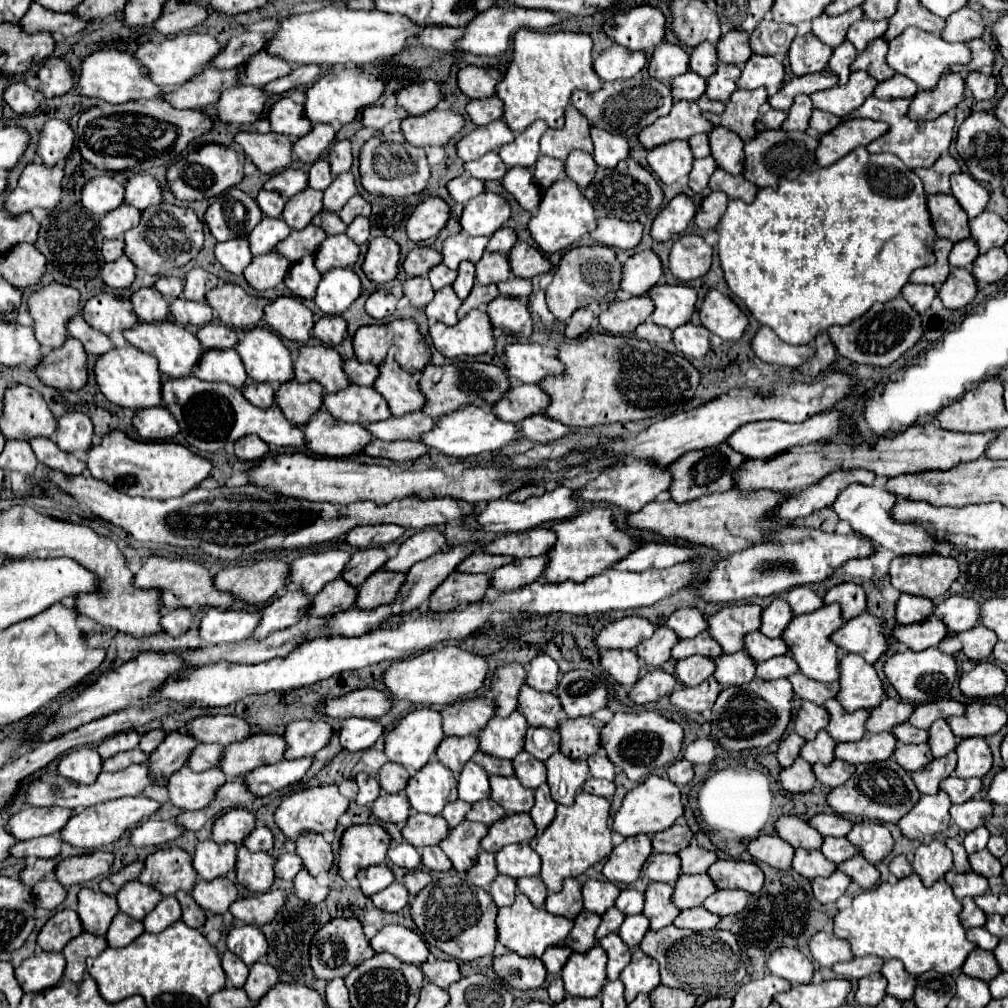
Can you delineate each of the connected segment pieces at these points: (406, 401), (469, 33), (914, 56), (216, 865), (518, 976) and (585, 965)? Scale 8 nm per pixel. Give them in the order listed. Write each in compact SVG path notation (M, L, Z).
M392 356L380 368L380 378L376 380L376 390L386 398L394 416L404 416L410 412L418 412L426 404L426 396L418 386L418 378L406 370L402 370Z
M504 4L504 6L492 6L488 8L488 12L480 12L480 16L476 16L476 20L472 20L472 24L468 24L464 28L464 40L460 40L458 48L470 54L478 54L478 56L500 56L510 48L512 36L520 30L546 30L550 26L558 26L564 20L564 16L550 12L550 10L526 10L520 8L516 4Z
M906 28L902 36L890 40L888 44L890 44L890 50L888 50L890 68L894 68L898 74L904 74L910 80L914 80L920 90L934 90L938 80L942 78L942 74L946 74L950 70L950 66L968 64L972 60L970 48L966 44L950 44L950 42L942 40L938 34L924 32L920 28Z
M212 840L200 842L194 852L194 870L202 880L214 880L226 876L236 866L234 844L214 844Z
M514 952L494 958L494 972L500 980L504 980L506 984L518 990L532 990L542 986L548 974L540 958L532 960L532 958L516 956Z
M596 946L584 954L572 954L562 968L564 988L570 996L598 996L606 984L606 952Z

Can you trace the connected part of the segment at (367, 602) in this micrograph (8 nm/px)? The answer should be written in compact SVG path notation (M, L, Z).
M378 570L368 576L362 586L358 586L358 596L354 606L360 610L372 610L378 604L390 604L400 590L406 574L396 574L388 570Z

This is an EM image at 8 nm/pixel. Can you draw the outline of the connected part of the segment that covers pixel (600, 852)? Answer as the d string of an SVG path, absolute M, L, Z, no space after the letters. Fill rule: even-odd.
M582 792L580 796L576 796L576 802L572 806L558 806L552 824L532 838L530 846L542 858L540 878L544 880L550 892L560 892L564 878L576 878L596 862L608 860L614 848L608 818L610 818L610 800Z

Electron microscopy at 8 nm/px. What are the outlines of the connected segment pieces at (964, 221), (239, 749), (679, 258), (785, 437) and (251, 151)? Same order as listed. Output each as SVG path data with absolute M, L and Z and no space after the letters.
M952 194L928 196L928 210L932 214L932 224L938 238L948 238L952 242L970 238L968 214L960 208L958 200Z
M254 734L248 740L242 740L240 744L226 746L224 760L218 766L228 776L228 780L234 780L246 776L258 766L280 762L284 758L284 750L286 750L286 740L282 736Z
M690 234L680 236L670 252L670 270L672 274L682 280L702 278L712 266L712 248L704 242L702 236Z
M822 412L816 414L800 424L790 424L790 422L782 422L782 420L768 420L768 422L750 422L740 426L736 432L732 432L732 436L728 436L728 444L740 452L744 458L768 458L774 454L780 454L796 444L810 444L810 442L820 442L824 438L830 438L838 432L838 424L840 424L842 414L840 412Z
M238 132L234 142L242 146L244 154L264 174L276 174L292 164L292 140L286 134L260 134L260 132Z

